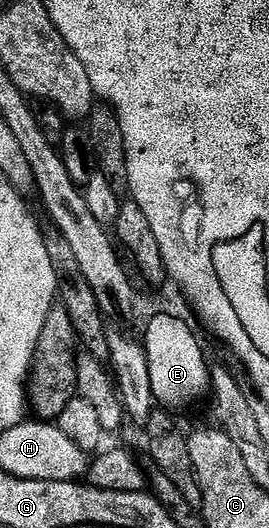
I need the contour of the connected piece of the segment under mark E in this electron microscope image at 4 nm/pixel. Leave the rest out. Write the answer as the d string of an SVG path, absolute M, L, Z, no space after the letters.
M161 312L149 320L143 335L147 354L147 370L151 370L153 399L162 409L185 408L211 392L211 364L205 361L205 352L195 333L185 320Z

